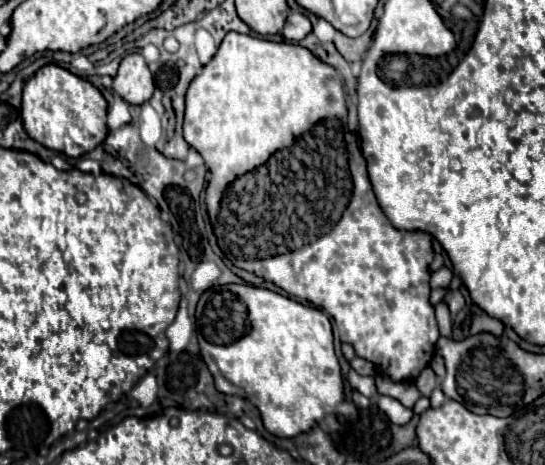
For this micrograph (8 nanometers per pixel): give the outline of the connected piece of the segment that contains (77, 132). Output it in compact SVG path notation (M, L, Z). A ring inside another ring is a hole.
M59 65L41 67L23 87L23 125L31 139L67 157L83 157L107 137L107 101L83 77Z

